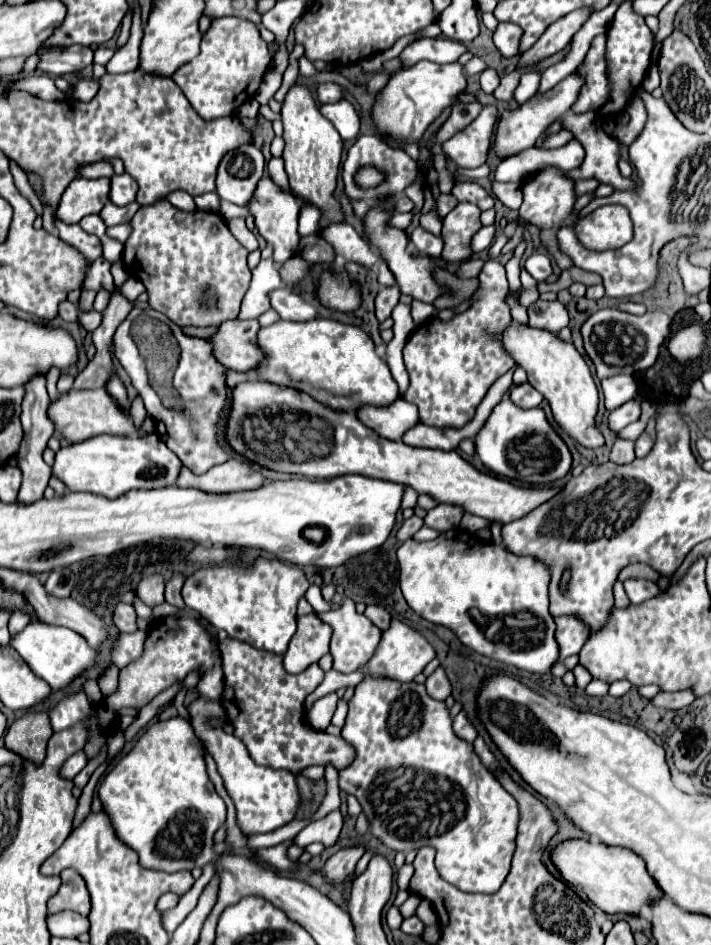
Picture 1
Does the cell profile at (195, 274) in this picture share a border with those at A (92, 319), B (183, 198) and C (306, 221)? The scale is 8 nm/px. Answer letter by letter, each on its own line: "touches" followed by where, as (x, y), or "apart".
A: apart
B: touches (178, 206)
C: apart

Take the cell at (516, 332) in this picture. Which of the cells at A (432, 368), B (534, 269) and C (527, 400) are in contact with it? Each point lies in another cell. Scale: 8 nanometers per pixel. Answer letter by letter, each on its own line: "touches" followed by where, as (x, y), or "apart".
A: touches (502, 346)
B: apart
C: touches (536, 389)

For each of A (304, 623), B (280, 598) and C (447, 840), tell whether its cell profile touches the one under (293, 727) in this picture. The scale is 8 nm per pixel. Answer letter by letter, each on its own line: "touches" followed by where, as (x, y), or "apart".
A: touches (299, 671)
B: touches (254, 646)
C: touches (353, 750)

